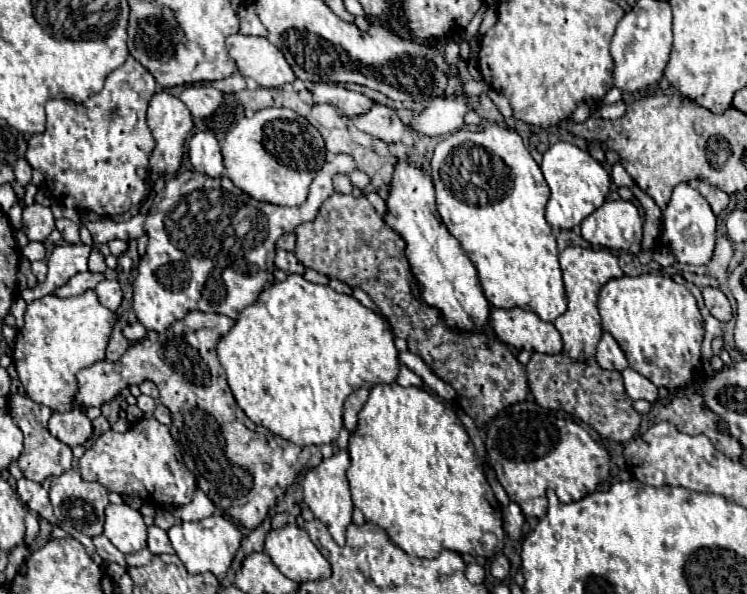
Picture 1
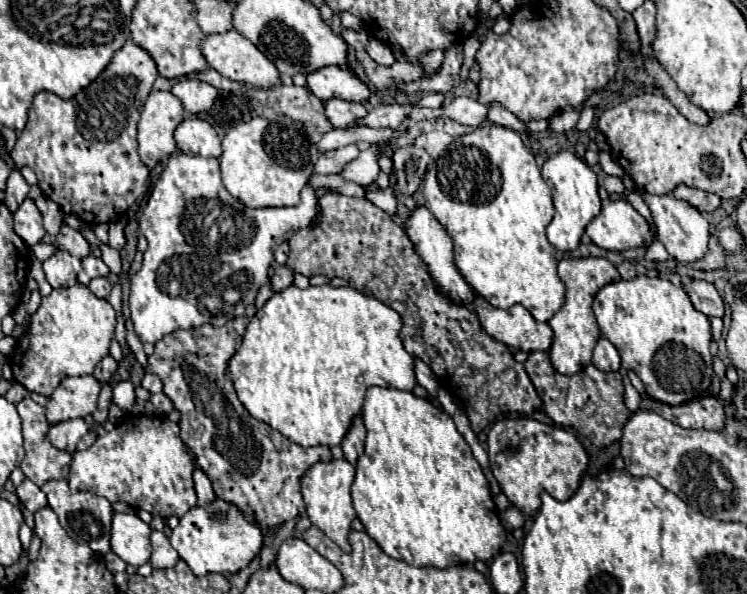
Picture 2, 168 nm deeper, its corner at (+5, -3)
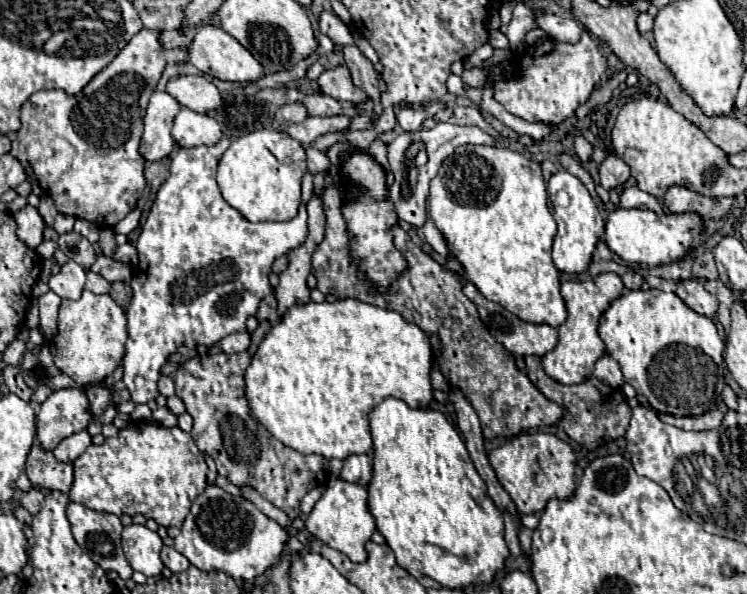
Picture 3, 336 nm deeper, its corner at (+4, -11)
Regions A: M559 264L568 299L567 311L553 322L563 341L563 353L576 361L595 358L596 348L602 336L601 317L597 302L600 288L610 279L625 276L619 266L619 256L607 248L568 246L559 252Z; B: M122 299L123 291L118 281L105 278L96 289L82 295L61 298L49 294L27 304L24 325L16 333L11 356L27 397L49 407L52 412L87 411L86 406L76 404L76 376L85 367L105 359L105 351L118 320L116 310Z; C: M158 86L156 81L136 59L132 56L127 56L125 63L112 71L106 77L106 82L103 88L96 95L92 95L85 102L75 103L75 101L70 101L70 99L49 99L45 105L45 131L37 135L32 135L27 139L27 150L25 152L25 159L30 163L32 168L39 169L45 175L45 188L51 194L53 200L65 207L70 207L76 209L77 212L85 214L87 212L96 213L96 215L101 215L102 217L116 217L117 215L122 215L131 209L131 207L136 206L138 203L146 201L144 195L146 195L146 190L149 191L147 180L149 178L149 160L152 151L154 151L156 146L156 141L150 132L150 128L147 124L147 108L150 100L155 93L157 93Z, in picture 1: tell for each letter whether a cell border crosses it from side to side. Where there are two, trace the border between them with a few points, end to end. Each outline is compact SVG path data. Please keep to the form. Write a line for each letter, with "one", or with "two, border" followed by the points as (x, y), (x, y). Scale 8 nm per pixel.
A: one
B: two, border (93, 289), (97, 299), (115, 313)
C: one

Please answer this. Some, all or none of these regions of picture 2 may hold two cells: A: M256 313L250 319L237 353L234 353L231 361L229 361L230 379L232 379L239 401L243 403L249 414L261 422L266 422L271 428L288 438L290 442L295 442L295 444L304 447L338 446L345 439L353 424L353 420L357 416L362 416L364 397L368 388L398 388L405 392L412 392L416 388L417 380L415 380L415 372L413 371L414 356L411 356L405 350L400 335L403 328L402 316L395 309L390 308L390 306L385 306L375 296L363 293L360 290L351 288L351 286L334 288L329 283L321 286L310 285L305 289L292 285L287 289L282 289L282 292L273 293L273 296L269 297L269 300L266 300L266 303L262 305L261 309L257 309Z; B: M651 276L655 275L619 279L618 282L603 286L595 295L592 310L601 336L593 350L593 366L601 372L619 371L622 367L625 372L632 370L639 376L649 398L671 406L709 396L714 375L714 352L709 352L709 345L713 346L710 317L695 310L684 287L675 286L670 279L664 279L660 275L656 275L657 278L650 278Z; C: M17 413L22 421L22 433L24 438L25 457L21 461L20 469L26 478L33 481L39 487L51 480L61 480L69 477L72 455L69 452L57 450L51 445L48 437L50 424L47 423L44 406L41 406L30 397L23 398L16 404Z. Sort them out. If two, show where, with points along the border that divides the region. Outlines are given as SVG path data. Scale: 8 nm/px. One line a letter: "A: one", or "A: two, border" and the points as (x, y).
A: one
B: two, border (601, 336), (606, 337), (616, 347), (619, 353), (619, 363), (622, 366)
C: one

